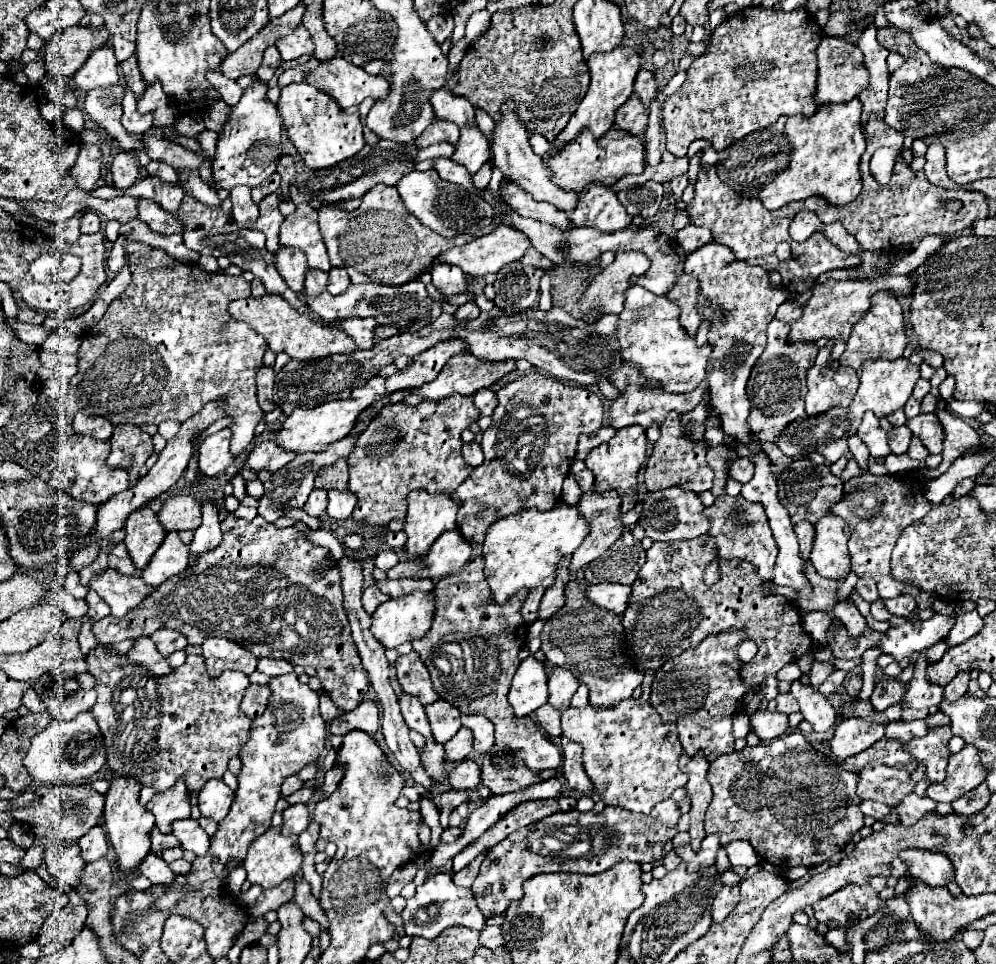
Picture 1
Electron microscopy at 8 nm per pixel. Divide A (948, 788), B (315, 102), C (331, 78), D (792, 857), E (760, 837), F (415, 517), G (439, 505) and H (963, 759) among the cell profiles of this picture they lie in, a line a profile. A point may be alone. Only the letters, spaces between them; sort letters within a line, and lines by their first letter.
A H
B
C
D E
F G

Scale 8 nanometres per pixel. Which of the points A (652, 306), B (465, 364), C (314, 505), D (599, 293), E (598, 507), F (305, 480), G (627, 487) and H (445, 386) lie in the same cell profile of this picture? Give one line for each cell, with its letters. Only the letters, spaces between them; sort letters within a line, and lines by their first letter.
A
B H
C
D
E
F
G

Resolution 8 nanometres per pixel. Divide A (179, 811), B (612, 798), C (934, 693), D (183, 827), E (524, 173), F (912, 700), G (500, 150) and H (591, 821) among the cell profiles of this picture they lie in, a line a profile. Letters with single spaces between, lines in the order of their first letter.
A
B
C F
D
E G
H

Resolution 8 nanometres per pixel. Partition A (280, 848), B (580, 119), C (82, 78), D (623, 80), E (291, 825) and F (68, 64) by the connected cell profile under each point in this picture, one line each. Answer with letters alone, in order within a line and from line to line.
A
B D
C
E
F

